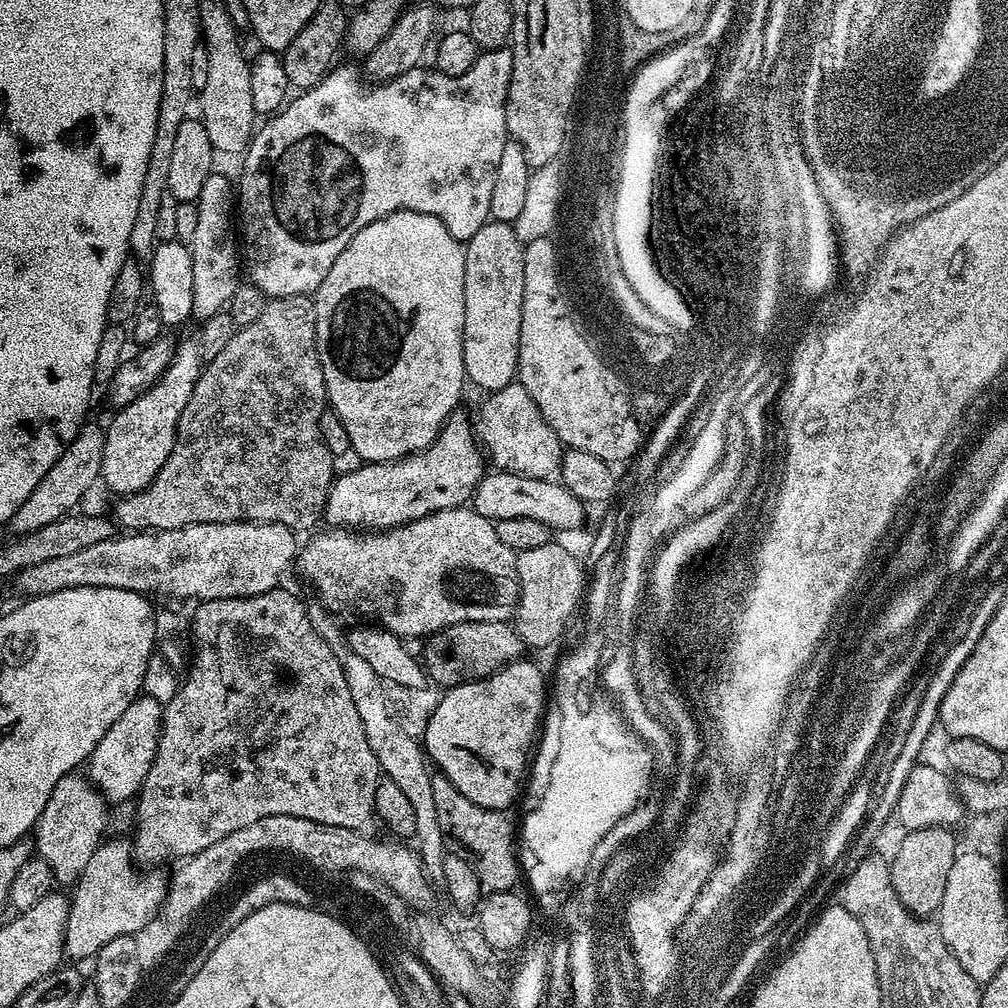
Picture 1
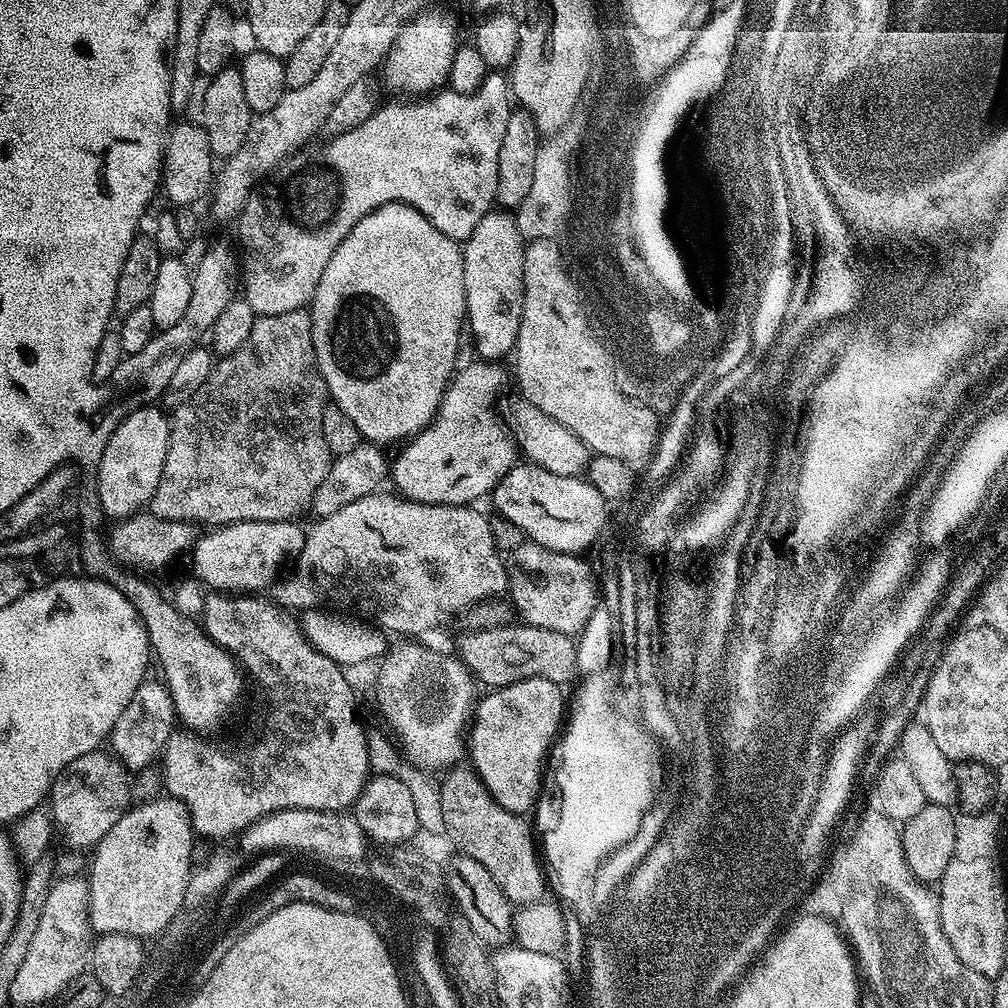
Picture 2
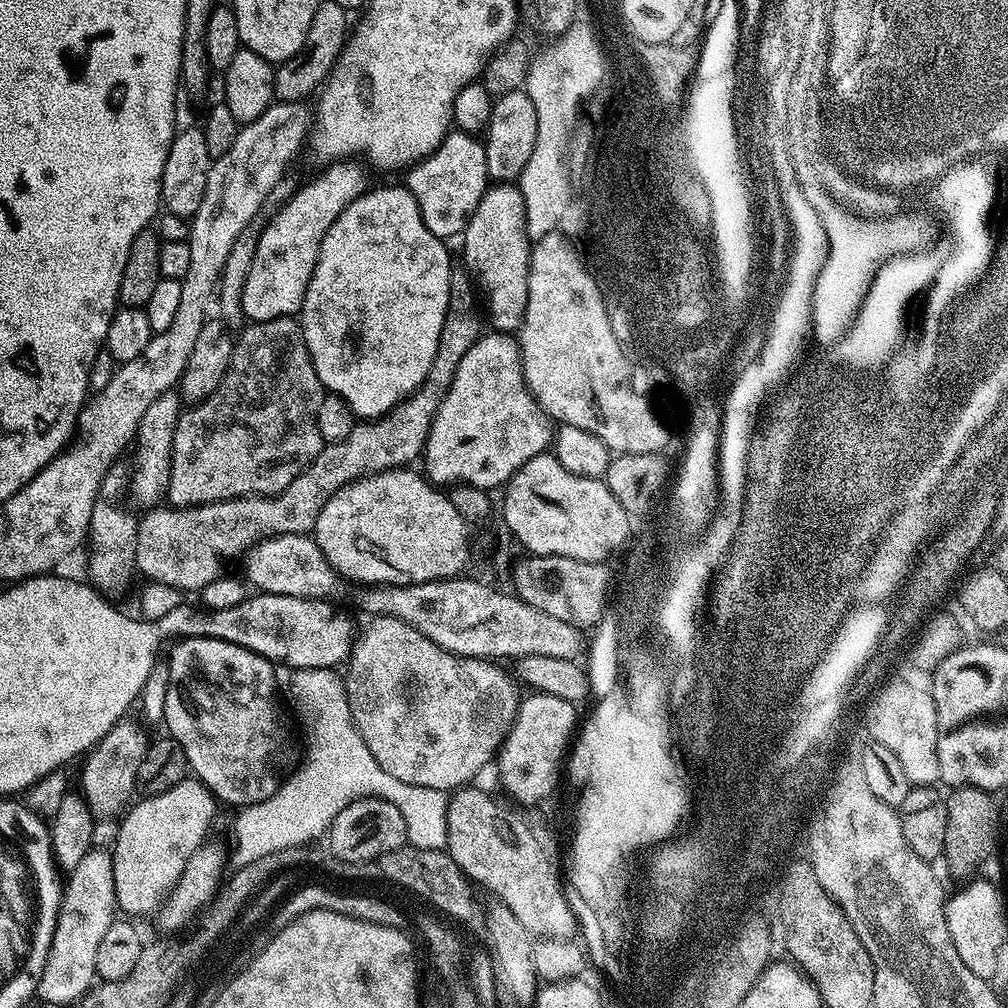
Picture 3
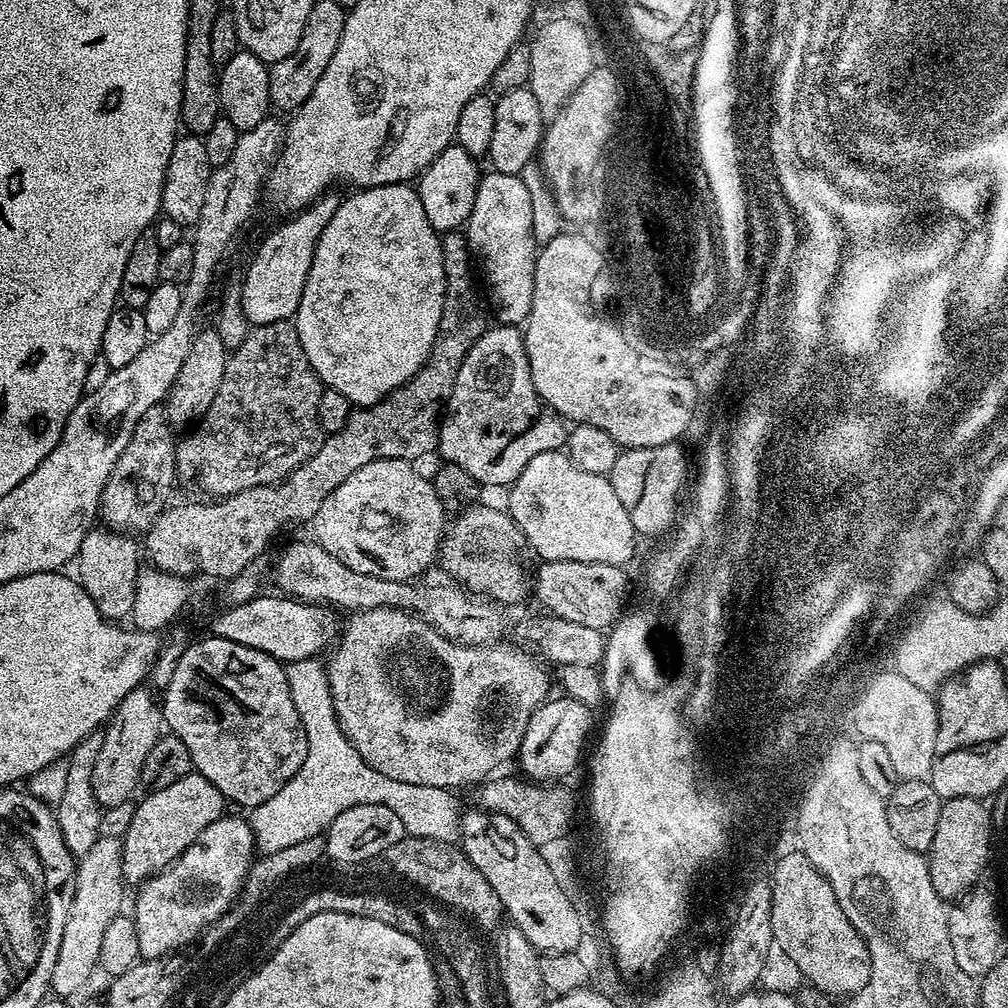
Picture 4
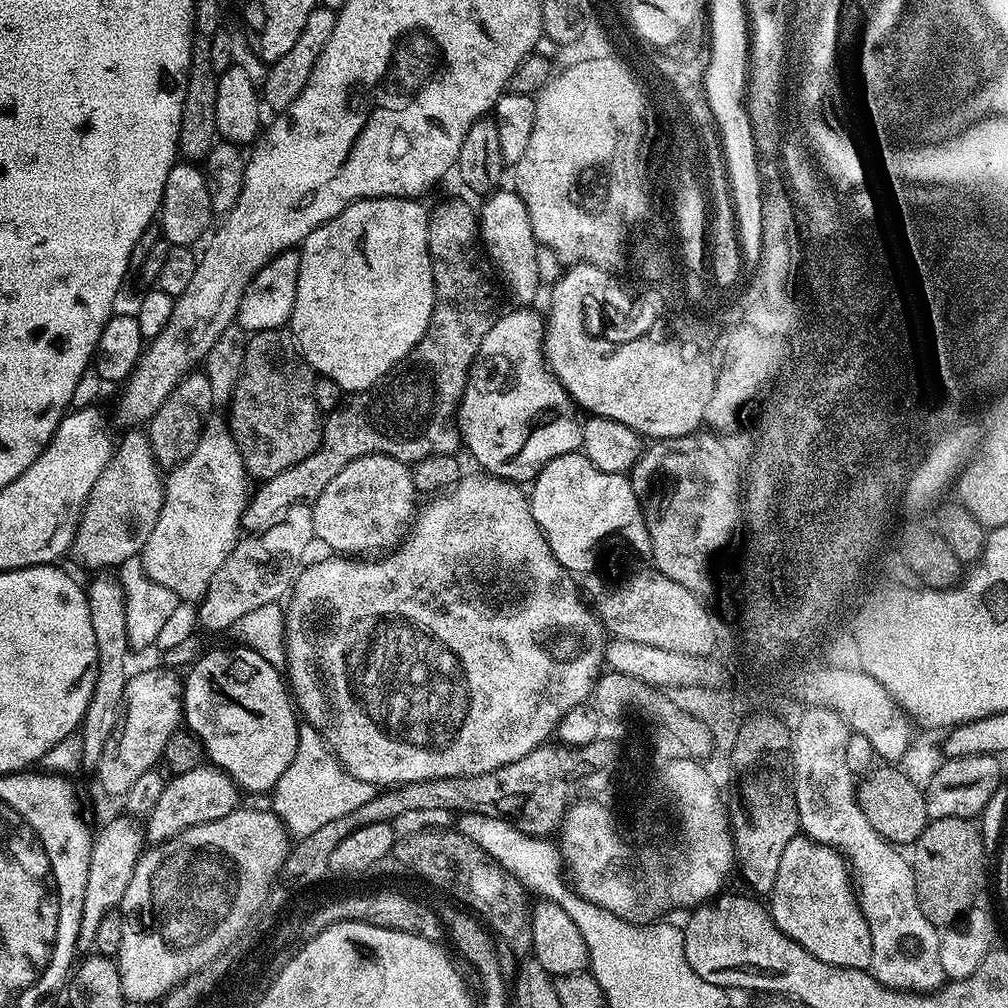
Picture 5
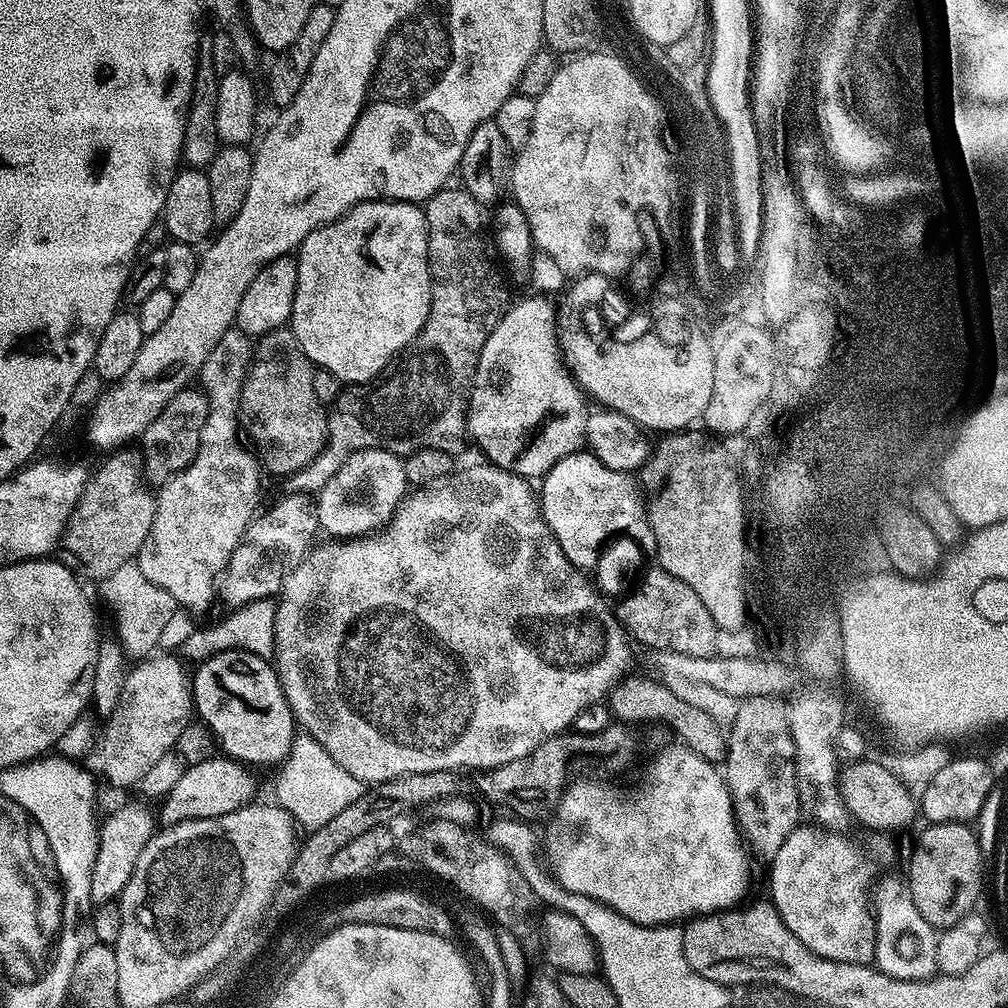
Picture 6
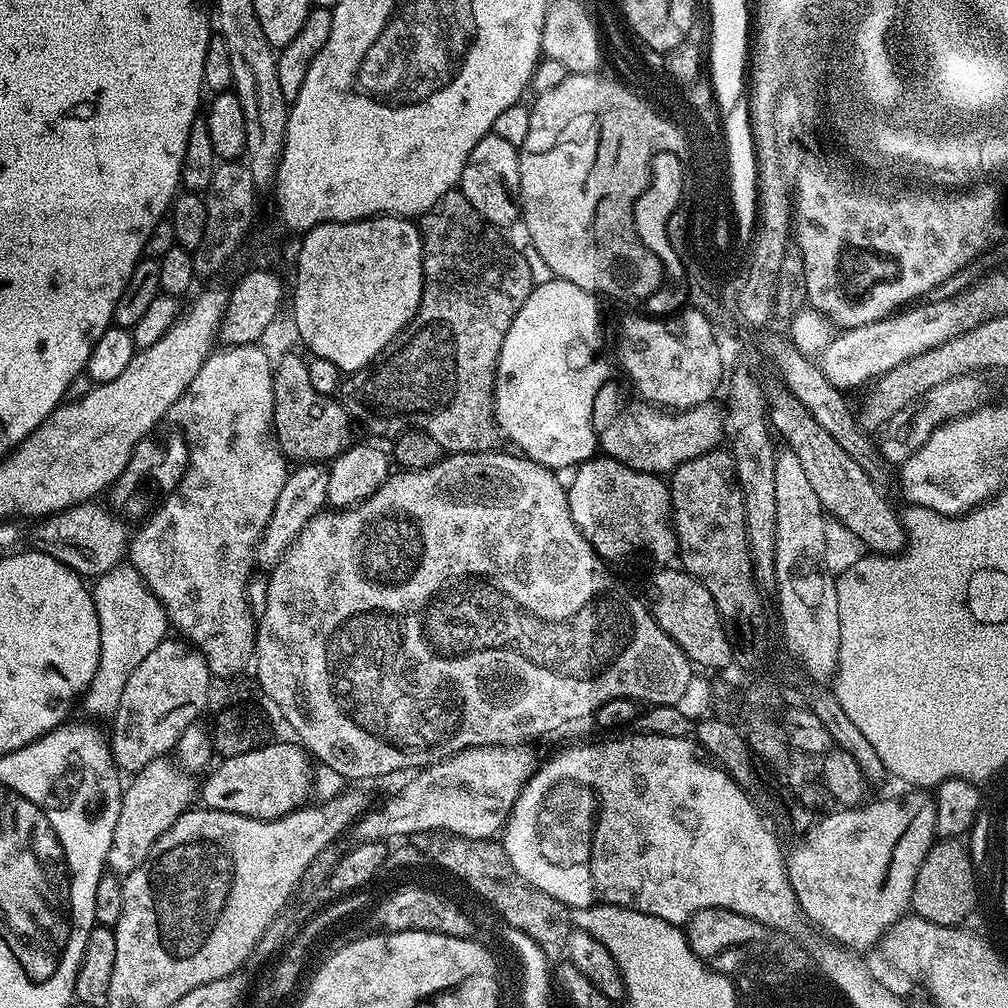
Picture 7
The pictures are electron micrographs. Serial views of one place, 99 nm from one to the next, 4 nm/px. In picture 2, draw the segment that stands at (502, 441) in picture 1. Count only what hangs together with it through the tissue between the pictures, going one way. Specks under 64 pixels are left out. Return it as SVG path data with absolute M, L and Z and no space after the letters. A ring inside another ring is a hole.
M517 398L505 408L503 405L502 420L527 463L537 464L542 470L550 470L550 474L563 476L580 476L587 469L590 453L586 442L582 442L574 430L562 426L562 422L550 418L550 414L535 408L528 400Z

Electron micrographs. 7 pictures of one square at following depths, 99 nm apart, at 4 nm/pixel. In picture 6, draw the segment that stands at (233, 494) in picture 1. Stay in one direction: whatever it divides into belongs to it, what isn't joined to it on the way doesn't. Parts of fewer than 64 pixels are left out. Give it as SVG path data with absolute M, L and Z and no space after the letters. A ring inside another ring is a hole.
M291 327L276 328L259 337L254 344L252 367L240 391L239 415L261 465L287 478L313 463L328 440L328 416L324 412L325 404L314 394L310 362L297 346Z

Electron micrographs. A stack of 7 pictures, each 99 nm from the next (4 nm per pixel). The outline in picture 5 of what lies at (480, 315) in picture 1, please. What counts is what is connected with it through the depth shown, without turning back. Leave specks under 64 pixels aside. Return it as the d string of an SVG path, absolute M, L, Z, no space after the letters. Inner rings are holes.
M515 190L500 191L493 191L487 197L489 200L485 202L484 209L481 207L478 212L482 248L491 267L495 271L496 268L500 271L500 276L504 279L509 294L520 303L517 305L532 306L535 305L532 303L535 302L536 295L542 290L535 253L538 241L532 229L527 206L519 192Z

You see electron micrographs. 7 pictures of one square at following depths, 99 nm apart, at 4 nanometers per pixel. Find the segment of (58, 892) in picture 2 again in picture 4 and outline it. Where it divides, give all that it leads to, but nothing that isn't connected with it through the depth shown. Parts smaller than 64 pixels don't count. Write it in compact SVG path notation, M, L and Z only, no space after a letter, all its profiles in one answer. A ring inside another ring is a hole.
M101 836L90 846L84 856L79 857L76 865L76 889L70 902L70 910L66 914L66 926L62 930L62 946L58 946L58 954L52 971L51 991L57 997L69 998L97 971L102 950L102 934L106 934L106 926L115 916L121 915L124 904L124 888L126 881L122 862L124 861L124 845L114 837Z

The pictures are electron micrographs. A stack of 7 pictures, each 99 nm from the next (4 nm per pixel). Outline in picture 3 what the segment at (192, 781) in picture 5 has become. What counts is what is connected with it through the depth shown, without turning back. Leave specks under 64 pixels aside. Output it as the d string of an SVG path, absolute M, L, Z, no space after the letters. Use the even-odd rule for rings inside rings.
M185 778L177 785L170 786L164 793L154 794L137 799L123 813L117 830L117 840L111 847L114 894L116 907L125 917L148 916L159 913L162 905L176 887L182 870L186 870L186 862L205 843L208 827L216 816L218 800L210 789L195 778Z

